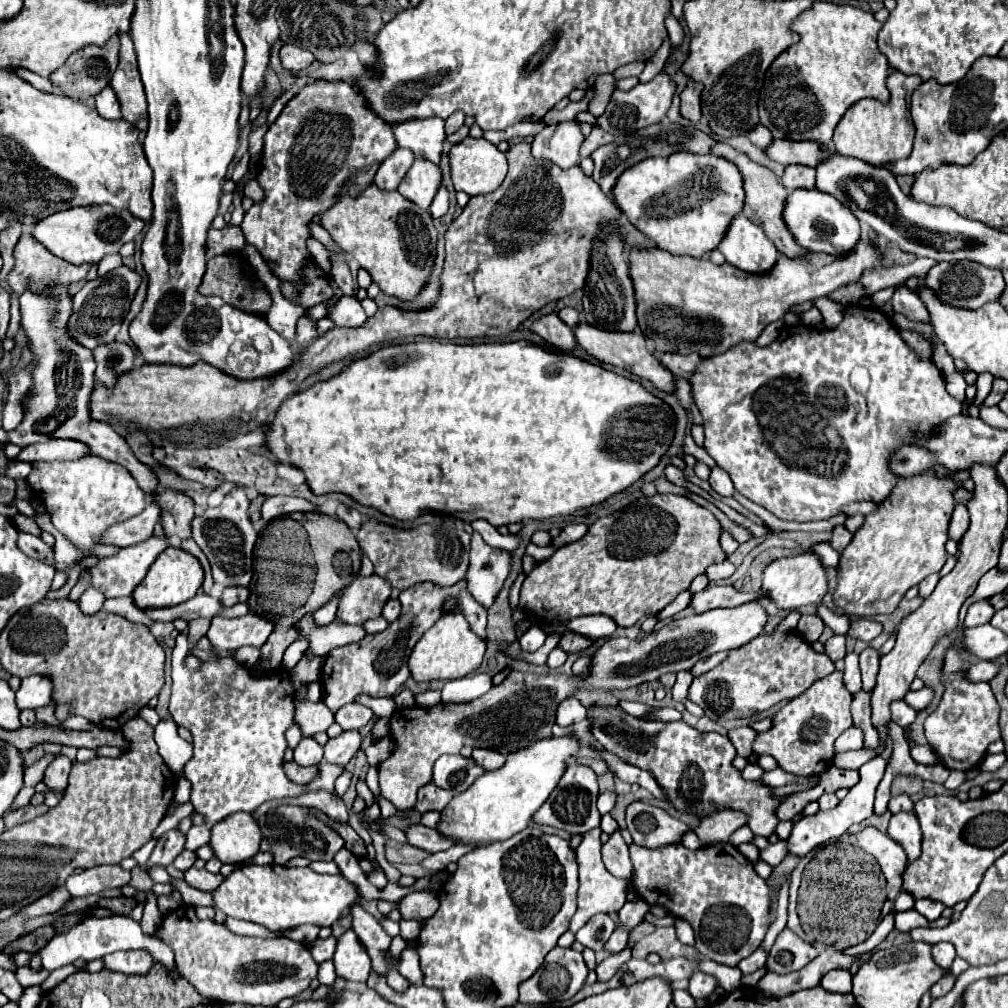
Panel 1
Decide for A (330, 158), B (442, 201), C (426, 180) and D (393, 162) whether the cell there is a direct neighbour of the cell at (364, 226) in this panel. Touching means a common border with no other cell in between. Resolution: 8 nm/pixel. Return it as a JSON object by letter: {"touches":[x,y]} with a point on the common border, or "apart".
{"A":{"touches":[349,196]},"B":{"touches":[431,215]},"C":{"touches":[411,201]},"D":{"touches":[383,189]}}

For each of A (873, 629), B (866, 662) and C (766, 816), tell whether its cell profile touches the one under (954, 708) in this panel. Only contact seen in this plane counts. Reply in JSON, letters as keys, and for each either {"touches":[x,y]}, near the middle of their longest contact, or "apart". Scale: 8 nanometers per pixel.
{"A":"apart","B":"apart","C":"apart"}

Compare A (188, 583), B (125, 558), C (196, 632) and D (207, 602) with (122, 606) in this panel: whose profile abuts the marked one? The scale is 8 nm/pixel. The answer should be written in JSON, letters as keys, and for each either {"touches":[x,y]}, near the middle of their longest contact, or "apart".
{"A":{"touches":[136,605]},"B":{"touches":[118,597]},"C":"apart","D":{"touches":[148,616]}}

